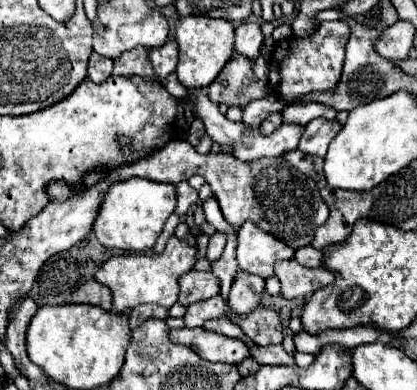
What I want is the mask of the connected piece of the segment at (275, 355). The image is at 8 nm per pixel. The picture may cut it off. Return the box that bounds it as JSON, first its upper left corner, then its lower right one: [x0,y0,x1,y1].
[250,344,294,364]

